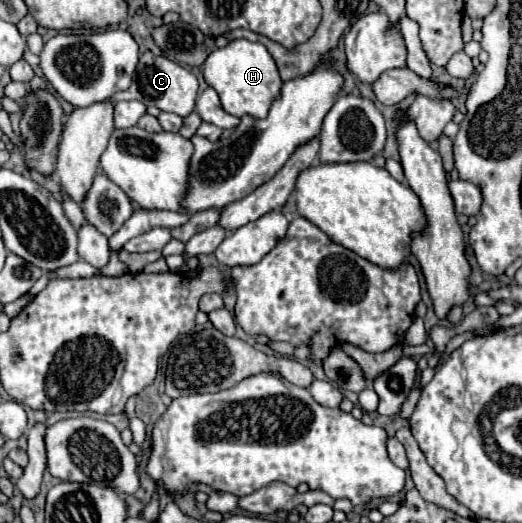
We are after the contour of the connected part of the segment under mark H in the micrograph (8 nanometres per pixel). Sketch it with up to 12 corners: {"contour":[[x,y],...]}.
{"contour":[[235,39],[203,63],[235,117],[263,119],[283,87],[263,43]]}

